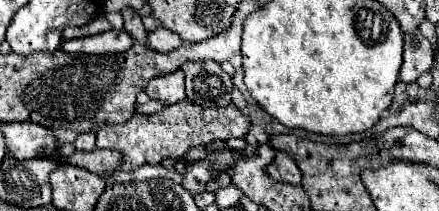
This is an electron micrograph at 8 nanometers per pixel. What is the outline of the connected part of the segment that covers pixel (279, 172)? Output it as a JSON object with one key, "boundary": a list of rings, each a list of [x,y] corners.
{"boundary":[[[276,151],[275,162],[267,166],[267,174],[277,182],[295,184],[295,186],[301,184],[299,166],[293,162],[293,158],[289,158],[287,154],[281,154],[281,151]]]}

